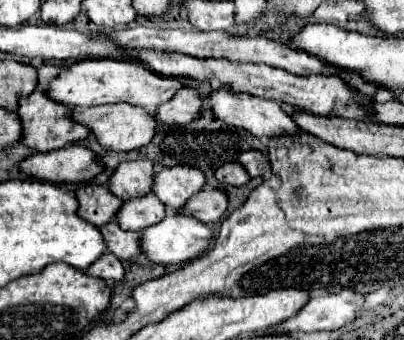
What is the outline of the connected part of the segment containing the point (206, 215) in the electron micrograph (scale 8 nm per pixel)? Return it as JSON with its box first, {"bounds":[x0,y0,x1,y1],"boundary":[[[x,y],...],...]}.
{"bounds":[176,189,228,223],"boundary":[[[202,189],[200,193],[196,193],[196,197],[190,197],[188,205],[180,207],[180,211],[176,211],[176,213],[192,213],[192,217],[196,217],[198,221],[216,223],[216,221],[220,221],[226,207],[228,207],[228,201],[226,201],[224,191]]]}

